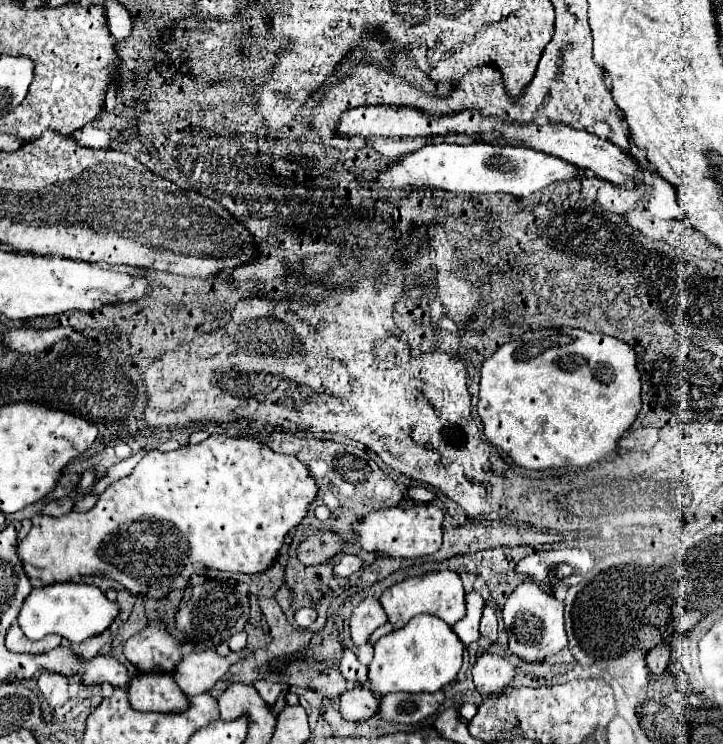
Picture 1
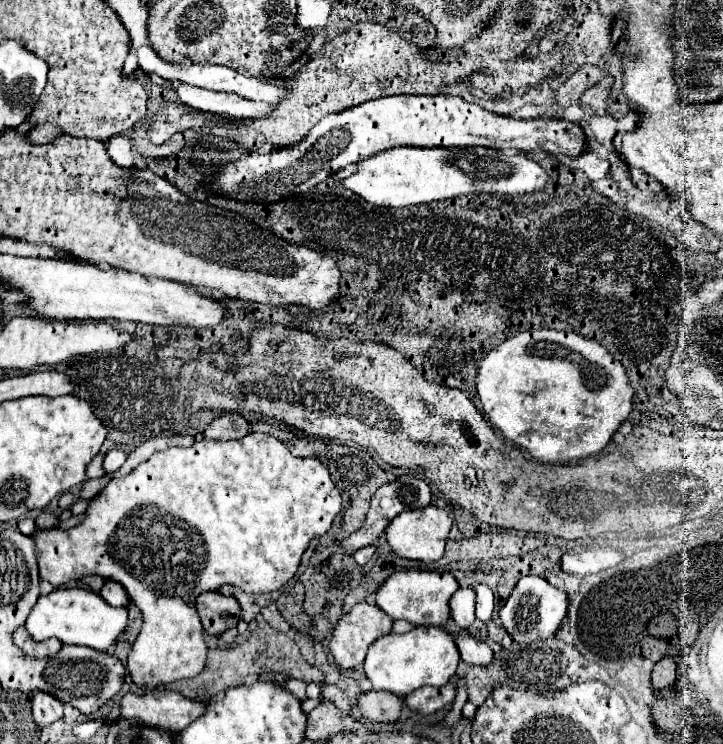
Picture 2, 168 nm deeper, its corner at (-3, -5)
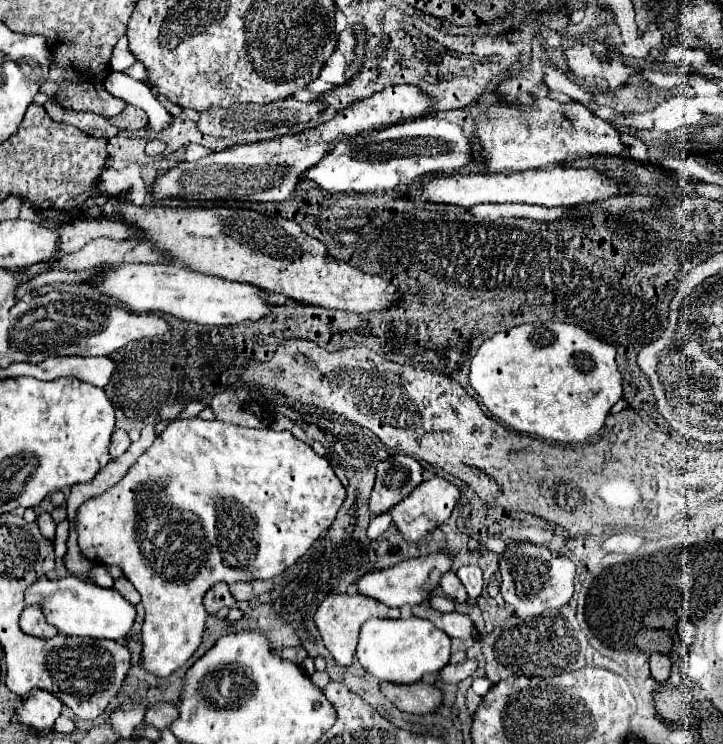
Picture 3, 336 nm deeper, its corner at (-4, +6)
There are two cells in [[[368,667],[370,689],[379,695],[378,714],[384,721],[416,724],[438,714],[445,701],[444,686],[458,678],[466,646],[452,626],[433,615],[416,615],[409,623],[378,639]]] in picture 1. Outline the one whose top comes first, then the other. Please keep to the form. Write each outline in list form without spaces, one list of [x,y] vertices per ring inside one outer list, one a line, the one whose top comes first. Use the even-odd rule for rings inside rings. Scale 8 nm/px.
[[[416,615],[409,623],[378,639],[374,645],[373,661],[368,667],[370,689],[379,697],[392,692],[432,694],[458,678],[466,646],[452,626],[433,615]]]
[[[444,690],[432,694],[406,694],[392,692],[379,697],[378,714],[384,721],[397,724],[416,724],[425,718],[438,714],[445,701]]]

